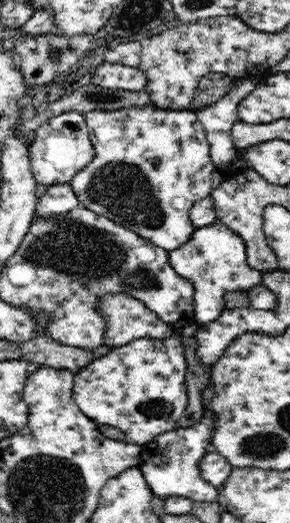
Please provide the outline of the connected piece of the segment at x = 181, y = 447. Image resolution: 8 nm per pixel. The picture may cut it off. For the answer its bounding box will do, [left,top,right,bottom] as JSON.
[138,384,218,502]

